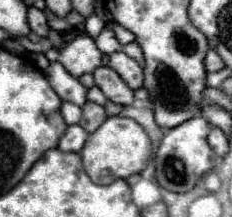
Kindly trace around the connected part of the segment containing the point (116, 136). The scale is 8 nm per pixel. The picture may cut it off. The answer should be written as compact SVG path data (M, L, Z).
M121 115L107 117L105 123L95 133L89 135L79 155L83 159L83 167L91 177L91 181L97 185L107 185L113 183L115 179L127 179L129 175L141 173L151 159L151 141L145 129L137 121Z

